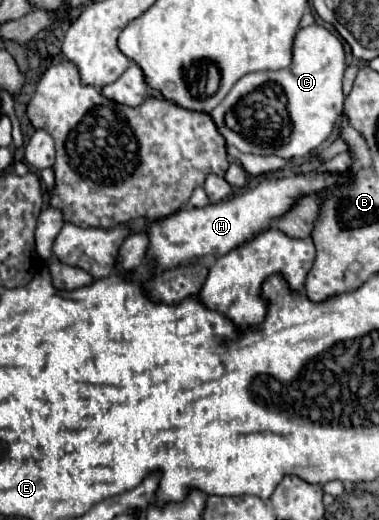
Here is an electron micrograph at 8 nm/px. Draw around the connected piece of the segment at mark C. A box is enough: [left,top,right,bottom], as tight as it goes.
[211,23,343,159]

